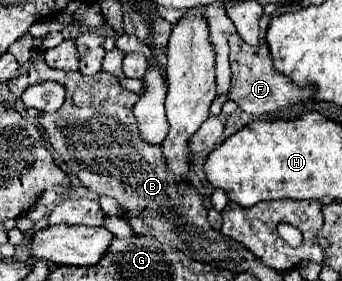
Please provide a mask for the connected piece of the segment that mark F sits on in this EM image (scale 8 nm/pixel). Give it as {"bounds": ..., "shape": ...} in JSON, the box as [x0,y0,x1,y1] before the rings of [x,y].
{"bounds":[228,33,310,115],"shape":[[[236,33],[228,37],[230,45],[230,69],[232,69],[232,83],[230,83],[230,101],[234,101],[242,111],[250,115],[266,115],[272,111],[280,111],[284,107],[292,107],[300,101],[308,101],[310,89],[294,89],[286,77],[280,73],[274,73],[270,53],[266,49],[266,43],[260,39],[258,47],[246,45]]]}

